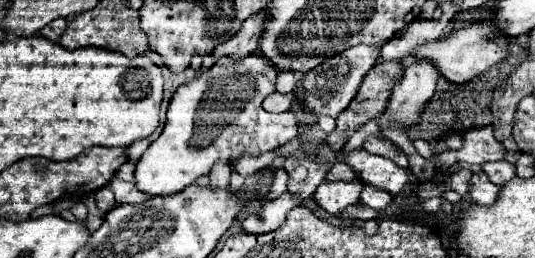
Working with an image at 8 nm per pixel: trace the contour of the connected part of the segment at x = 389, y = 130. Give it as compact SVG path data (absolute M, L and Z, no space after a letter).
M414 61L406 71L404 71L404 77L402 81L394 87L394 93L388 101L388 107L386 107L386 113L380 117L380 125L384 125L384 131L382 131L382 139L390 141L394 147L398 147L400 151L406 153L408 161L410 161L410 171L426 181L426 179L432 179L434 177L434 165L430 161L426 161L424 157L418 155L418 151L414 149L412 141L408 139L408 129L418 125L422 121L422 109L426 107L426 103L432 99L434 95L434 87L436 87L436 79L438 79L438 71L434 69L432 63L428 61Z

